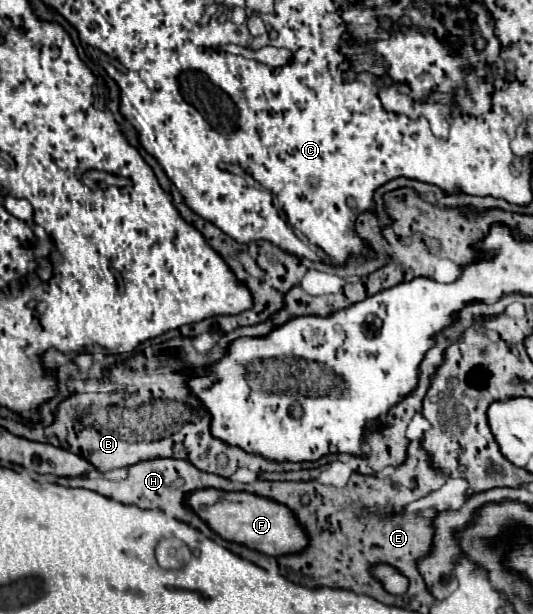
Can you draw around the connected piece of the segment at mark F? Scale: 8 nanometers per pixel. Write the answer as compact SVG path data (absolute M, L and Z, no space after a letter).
M200 488L196 492L188 492L188 500L184 500L184 504L220 538L248 546L256 552L282 556L300 552L306 546L306 534L298 526L294 514L284 504L278 504L274 500L250 492L220 492L216 488Z

